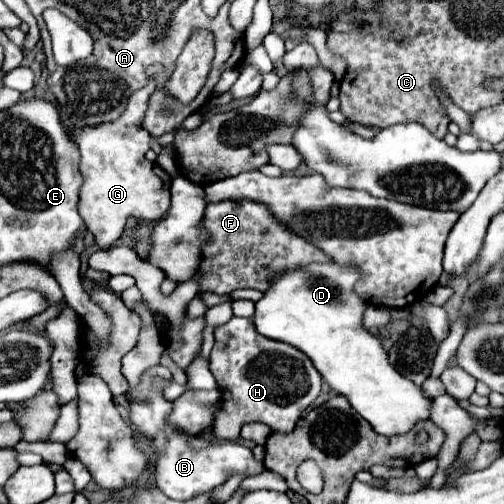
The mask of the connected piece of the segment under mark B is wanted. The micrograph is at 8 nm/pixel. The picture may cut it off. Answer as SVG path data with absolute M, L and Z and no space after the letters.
M150 373L142 375L138 397L134 403L130 403L130 421L132 425L152 439L156 451L158 451L158 463L156 463L156 485L158 489L168 495L174 501L188 501L198 495L204 495L212 491L214 487L222 485L234 475L246 475L254 477L264 471L264 465L254 459L252 449L244 445L236 445L232 441L204 441L200 437L186 437L184 433L178 433L176 429L170 429L164 419L170 413L170 401L166 401L148 381Z

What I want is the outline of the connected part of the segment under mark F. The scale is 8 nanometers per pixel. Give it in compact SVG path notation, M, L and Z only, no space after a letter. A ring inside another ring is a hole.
M220 201L210 203L204 211L202 227L210 233L210 239L202 245L202 263L198 267L200 291L212 291L228 295L234 289L252 287L266 291L274 273L282 269L294 269L308 265L310 261L326 261L328 257L314 249L306 239L290 233L278 223L272 213L254 201Z

